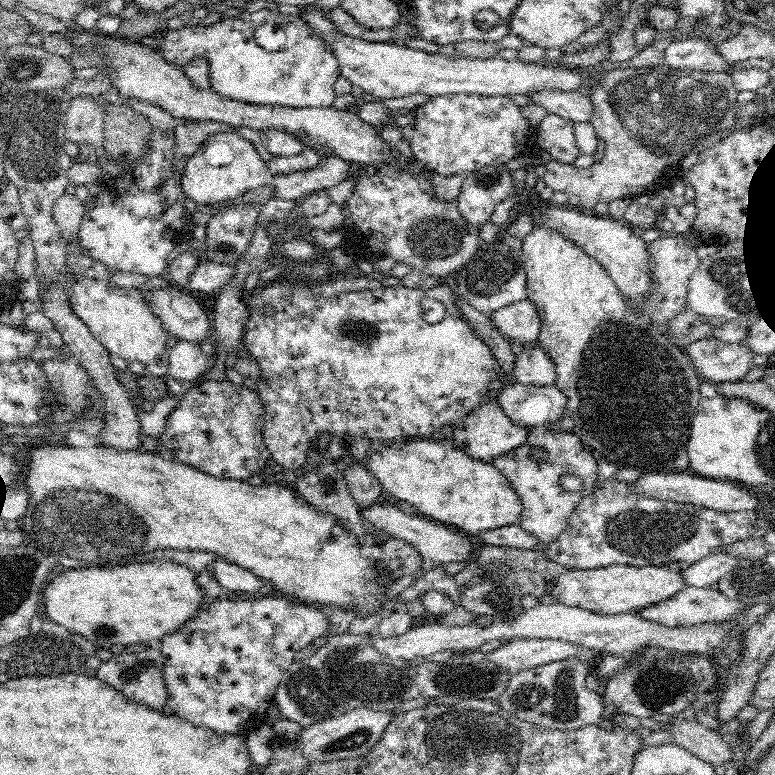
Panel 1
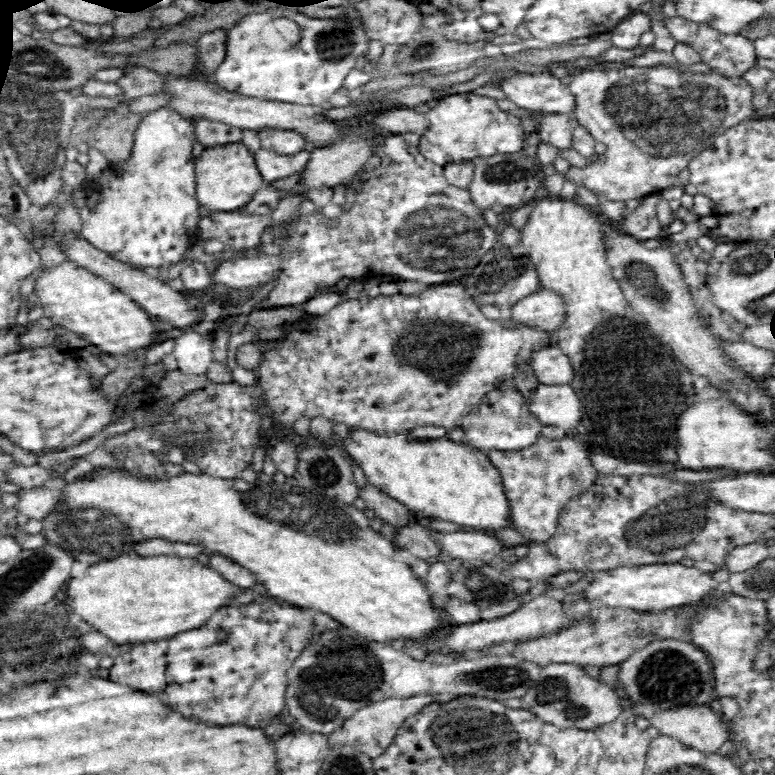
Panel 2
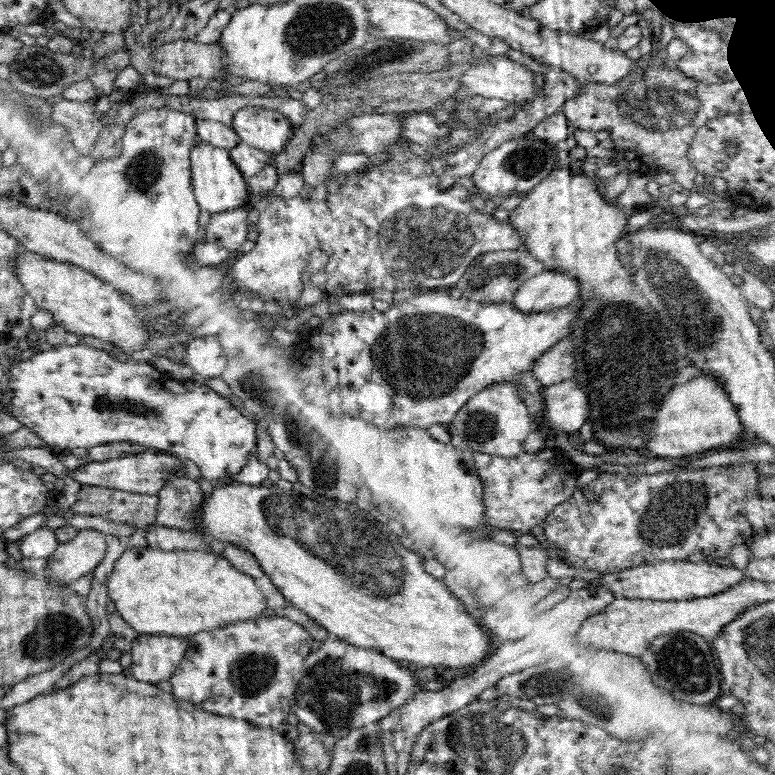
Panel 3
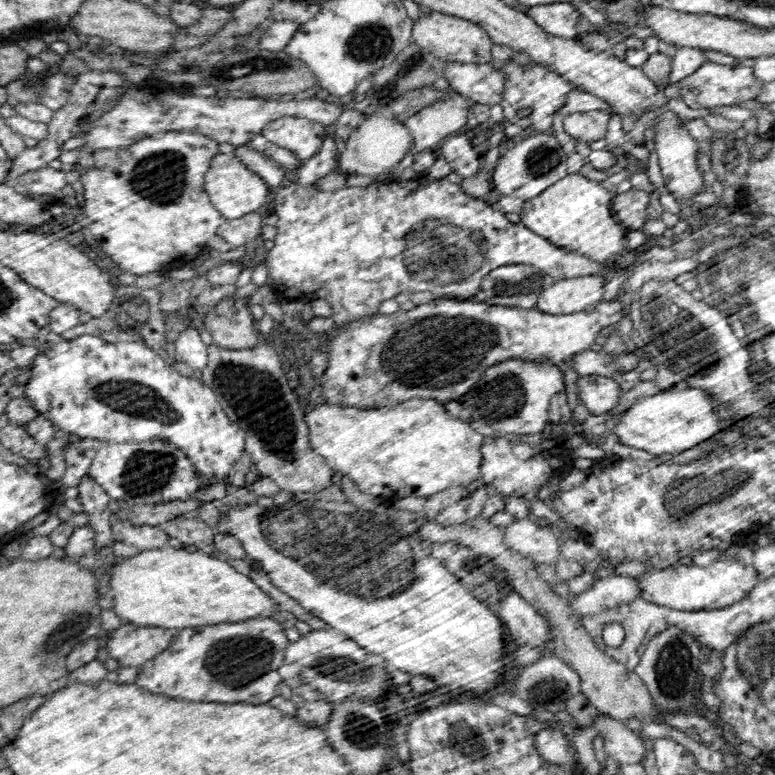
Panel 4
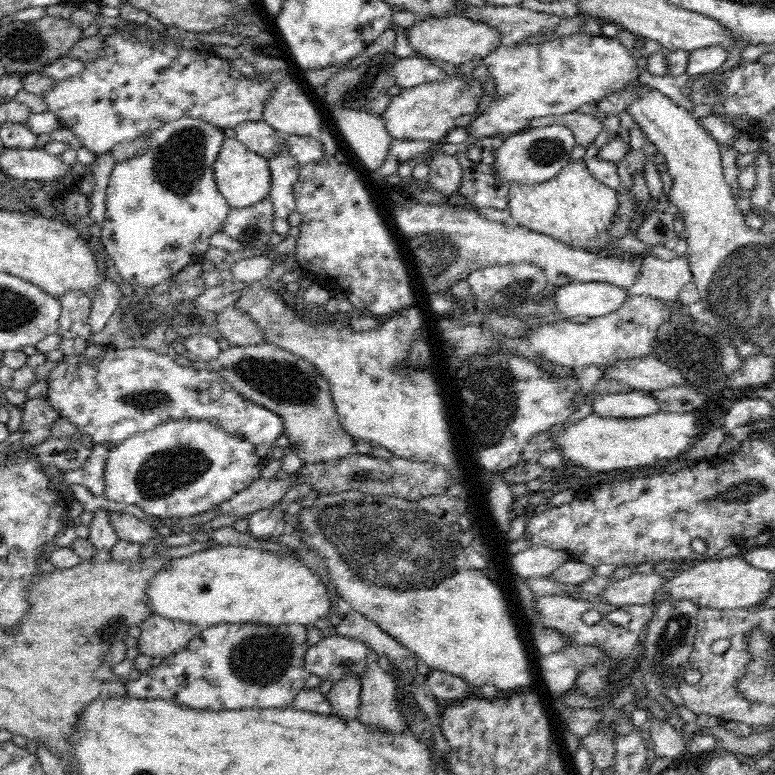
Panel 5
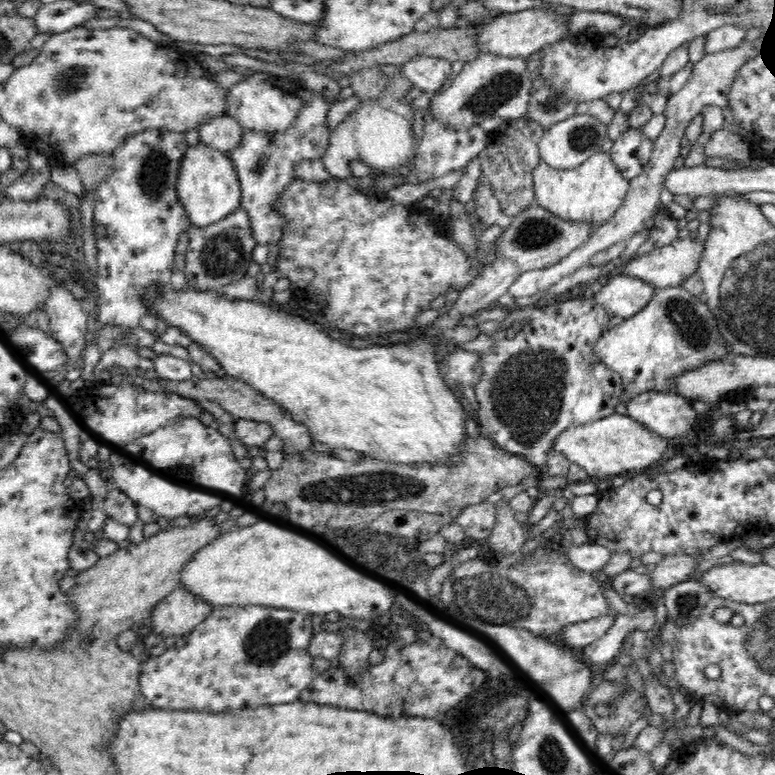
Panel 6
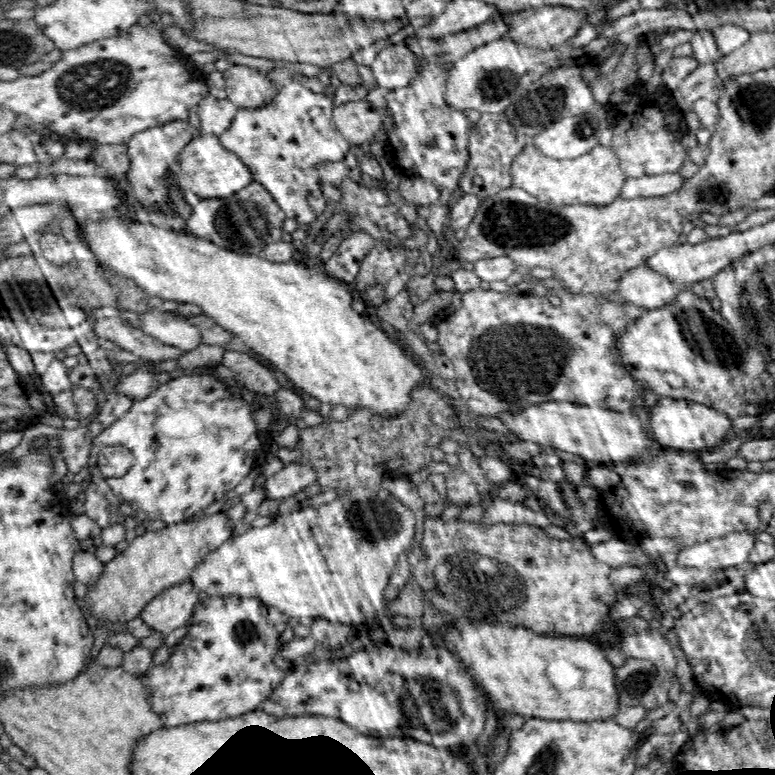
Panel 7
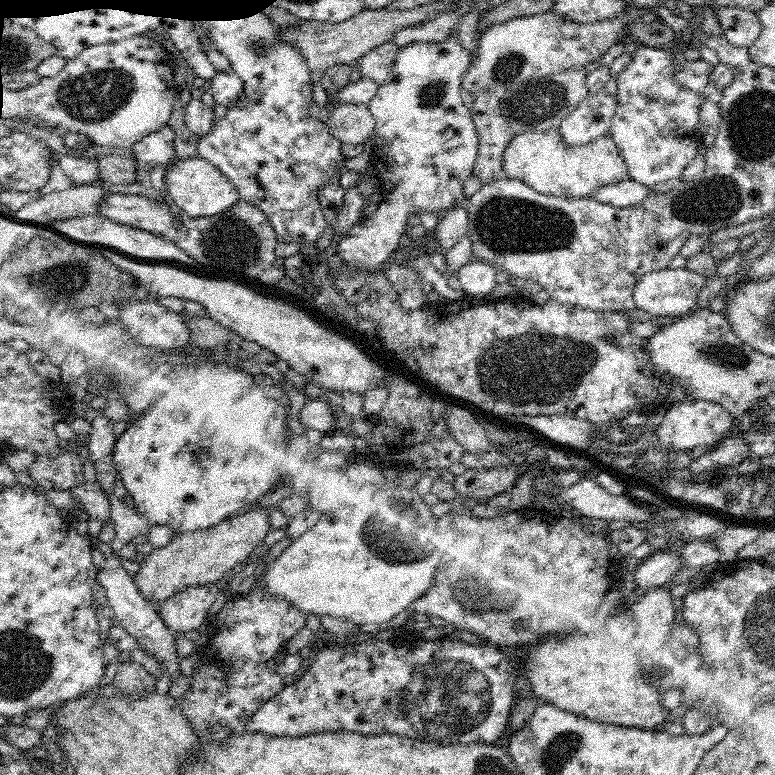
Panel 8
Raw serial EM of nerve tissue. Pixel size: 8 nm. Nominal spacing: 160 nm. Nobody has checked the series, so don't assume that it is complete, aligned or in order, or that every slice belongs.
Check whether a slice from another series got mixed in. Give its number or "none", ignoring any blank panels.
none

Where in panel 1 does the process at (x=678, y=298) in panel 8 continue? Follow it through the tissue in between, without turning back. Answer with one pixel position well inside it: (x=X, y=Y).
(x=521, y=323)

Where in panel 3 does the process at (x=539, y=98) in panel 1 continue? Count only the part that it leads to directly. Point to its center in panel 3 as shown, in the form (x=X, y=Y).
(x=503, y=78)

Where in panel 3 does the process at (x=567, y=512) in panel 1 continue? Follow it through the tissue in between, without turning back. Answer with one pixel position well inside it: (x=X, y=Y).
(x=519, y=493)

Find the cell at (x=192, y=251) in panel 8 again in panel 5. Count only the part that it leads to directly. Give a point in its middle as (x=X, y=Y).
(x=252, y=227)

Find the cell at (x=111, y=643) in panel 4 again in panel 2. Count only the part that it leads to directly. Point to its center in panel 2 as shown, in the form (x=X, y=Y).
(x=144, y=669)

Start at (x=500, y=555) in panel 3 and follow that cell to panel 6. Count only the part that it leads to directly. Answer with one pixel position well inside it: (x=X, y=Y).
(x=588, y=558)

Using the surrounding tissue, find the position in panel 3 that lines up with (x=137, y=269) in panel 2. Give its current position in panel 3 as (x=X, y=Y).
(x=144, y=275)

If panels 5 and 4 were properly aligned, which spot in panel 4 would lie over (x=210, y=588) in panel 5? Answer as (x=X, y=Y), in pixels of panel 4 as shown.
(x=189, y=590)

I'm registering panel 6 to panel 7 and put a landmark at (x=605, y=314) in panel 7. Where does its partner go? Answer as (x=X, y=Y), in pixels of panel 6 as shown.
(x=613, y=322)

